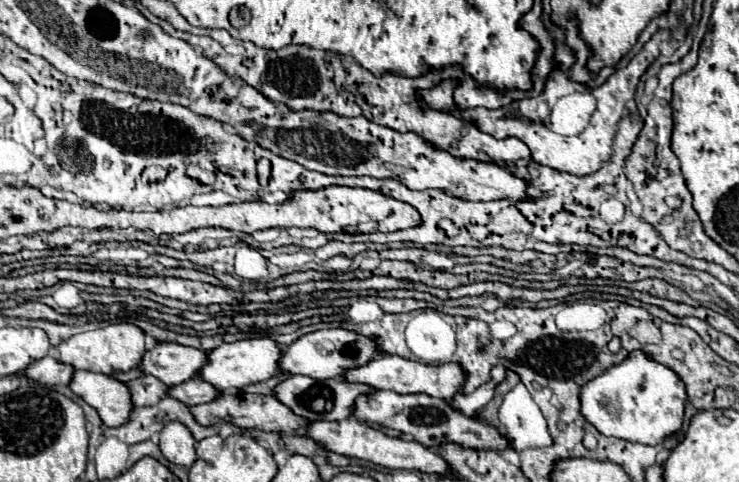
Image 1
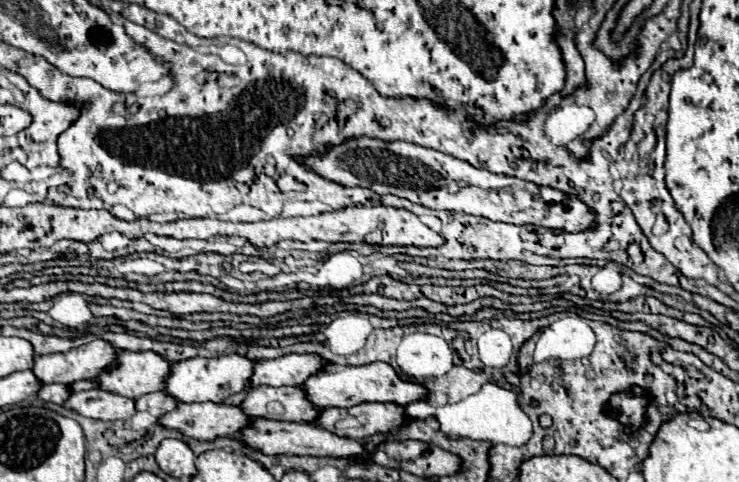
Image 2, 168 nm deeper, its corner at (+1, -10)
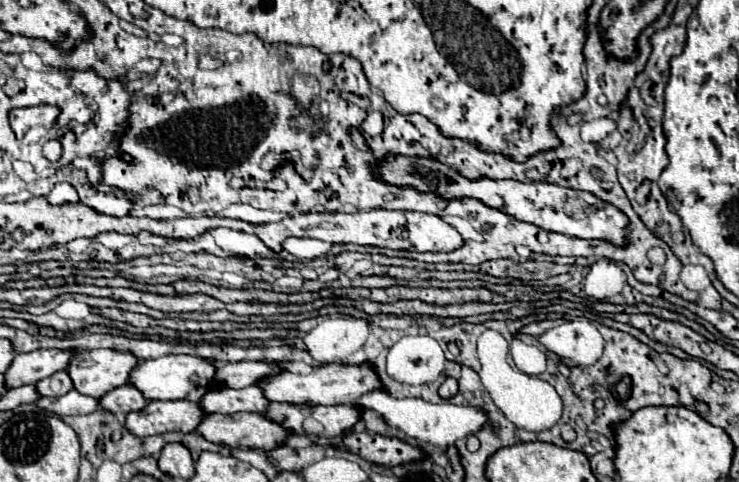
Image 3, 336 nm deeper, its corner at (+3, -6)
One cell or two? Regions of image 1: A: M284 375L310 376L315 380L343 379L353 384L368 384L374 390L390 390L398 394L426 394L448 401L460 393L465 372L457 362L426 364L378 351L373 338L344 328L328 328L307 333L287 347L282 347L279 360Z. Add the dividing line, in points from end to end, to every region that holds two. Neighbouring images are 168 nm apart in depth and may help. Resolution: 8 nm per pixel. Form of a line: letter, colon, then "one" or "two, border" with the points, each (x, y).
A: two, border (378, 351), (367, 363), (359, 367), (350, 367), (340, 378)

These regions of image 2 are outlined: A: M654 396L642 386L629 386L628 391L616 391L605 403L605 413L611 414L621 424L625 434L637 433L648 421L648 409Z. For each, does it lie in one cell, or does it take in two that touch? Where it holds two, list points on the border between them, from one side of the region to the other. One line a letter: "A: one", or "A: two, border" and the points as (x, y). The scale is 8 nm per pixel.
A: one

